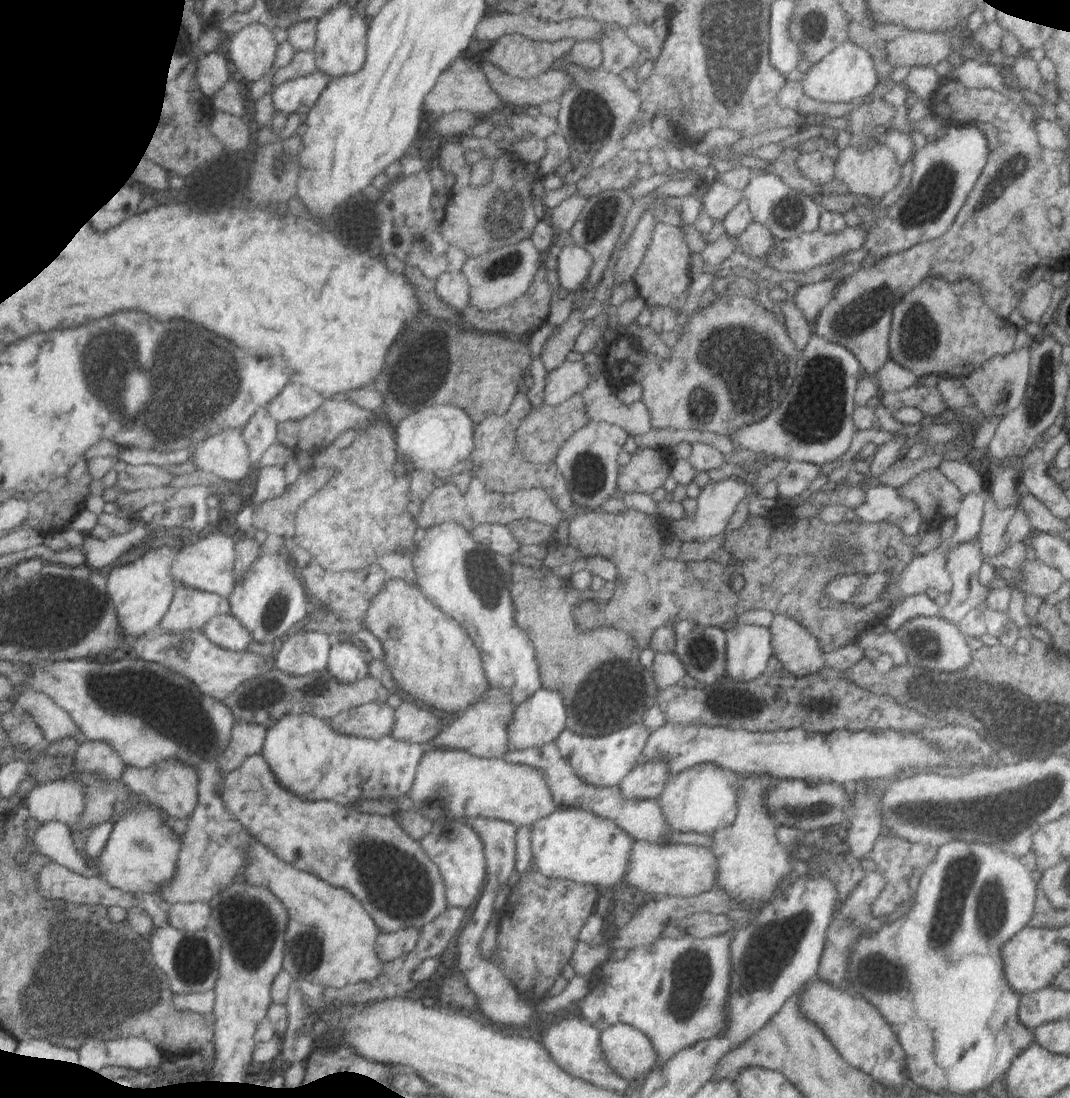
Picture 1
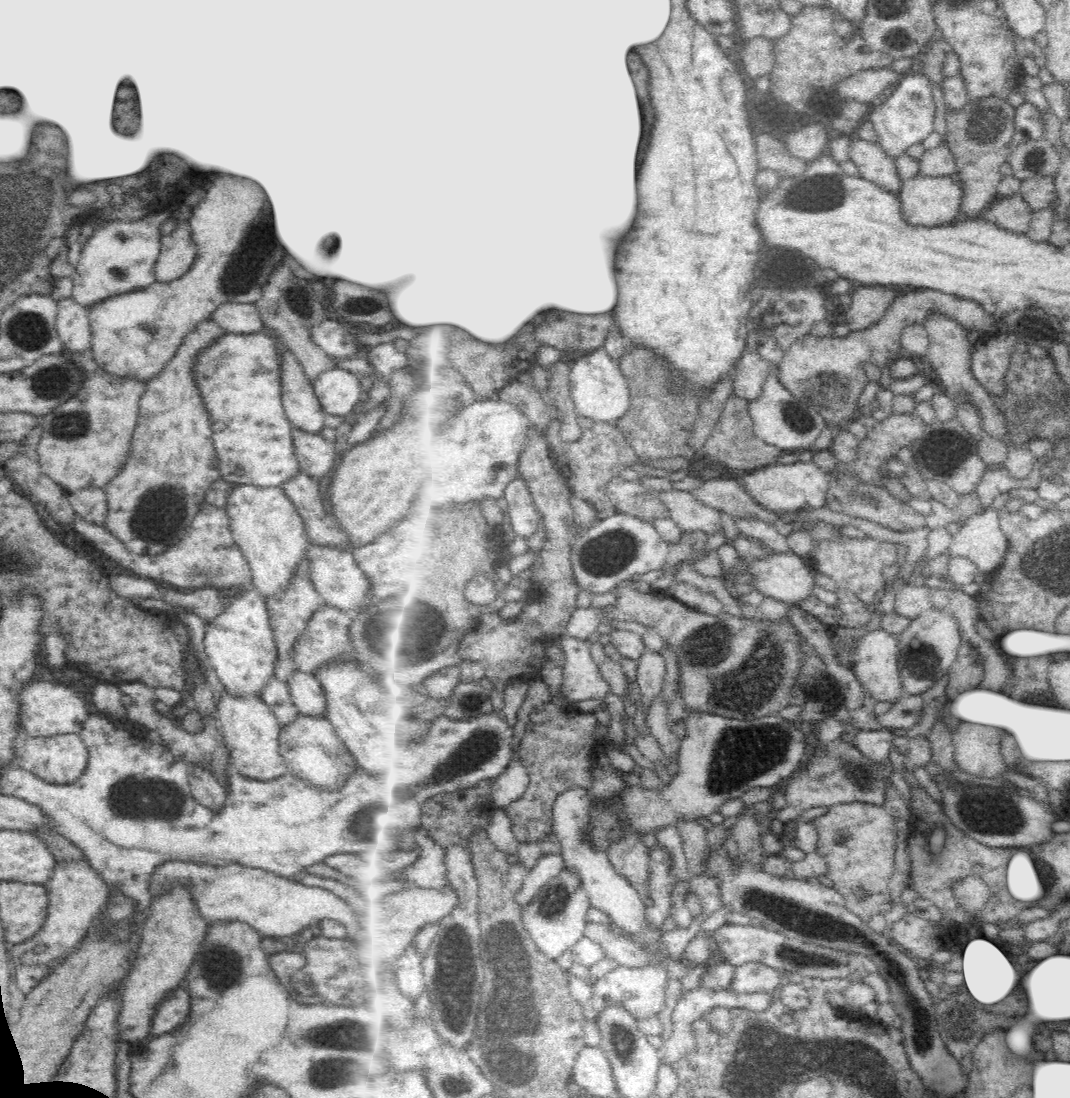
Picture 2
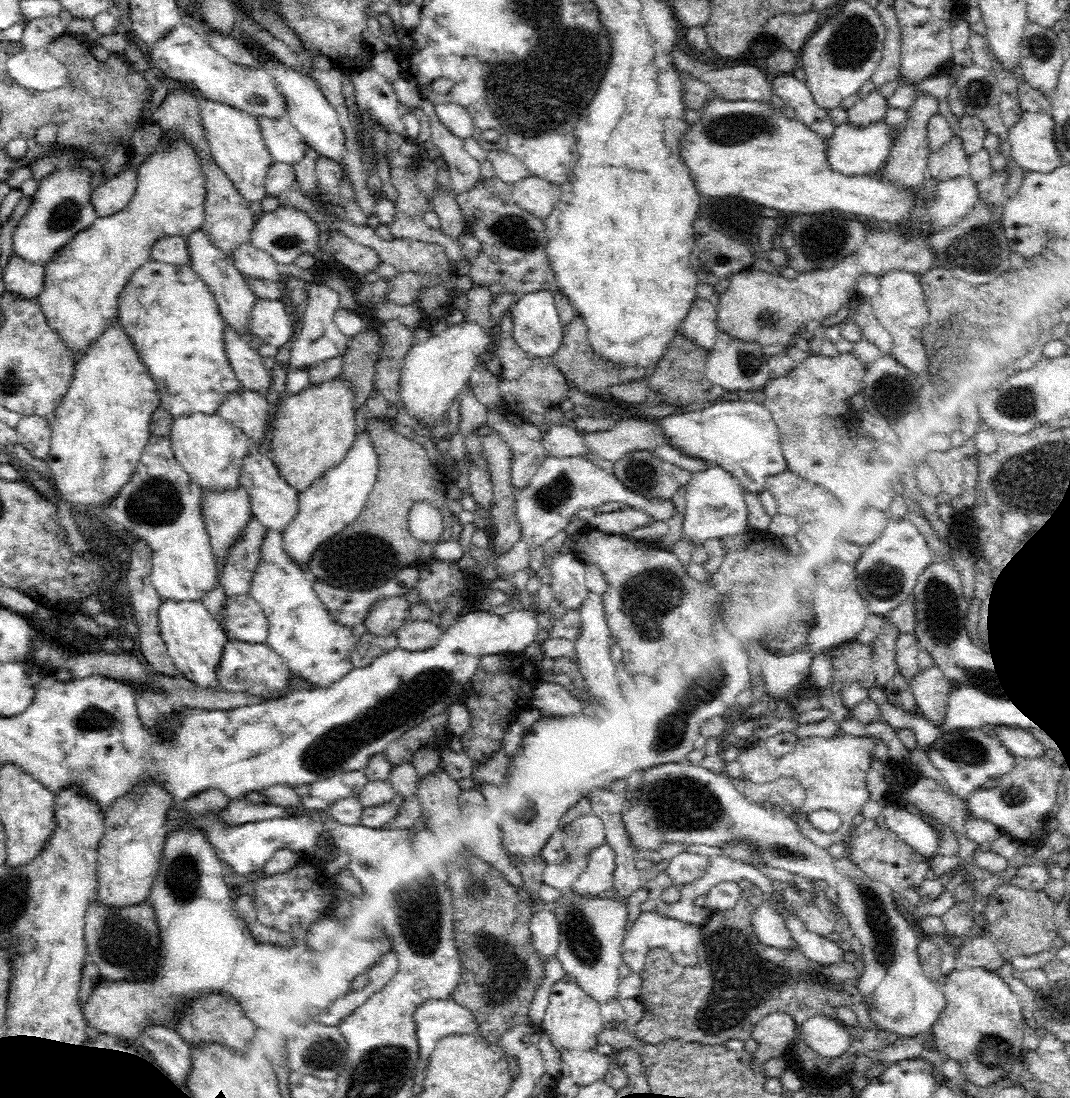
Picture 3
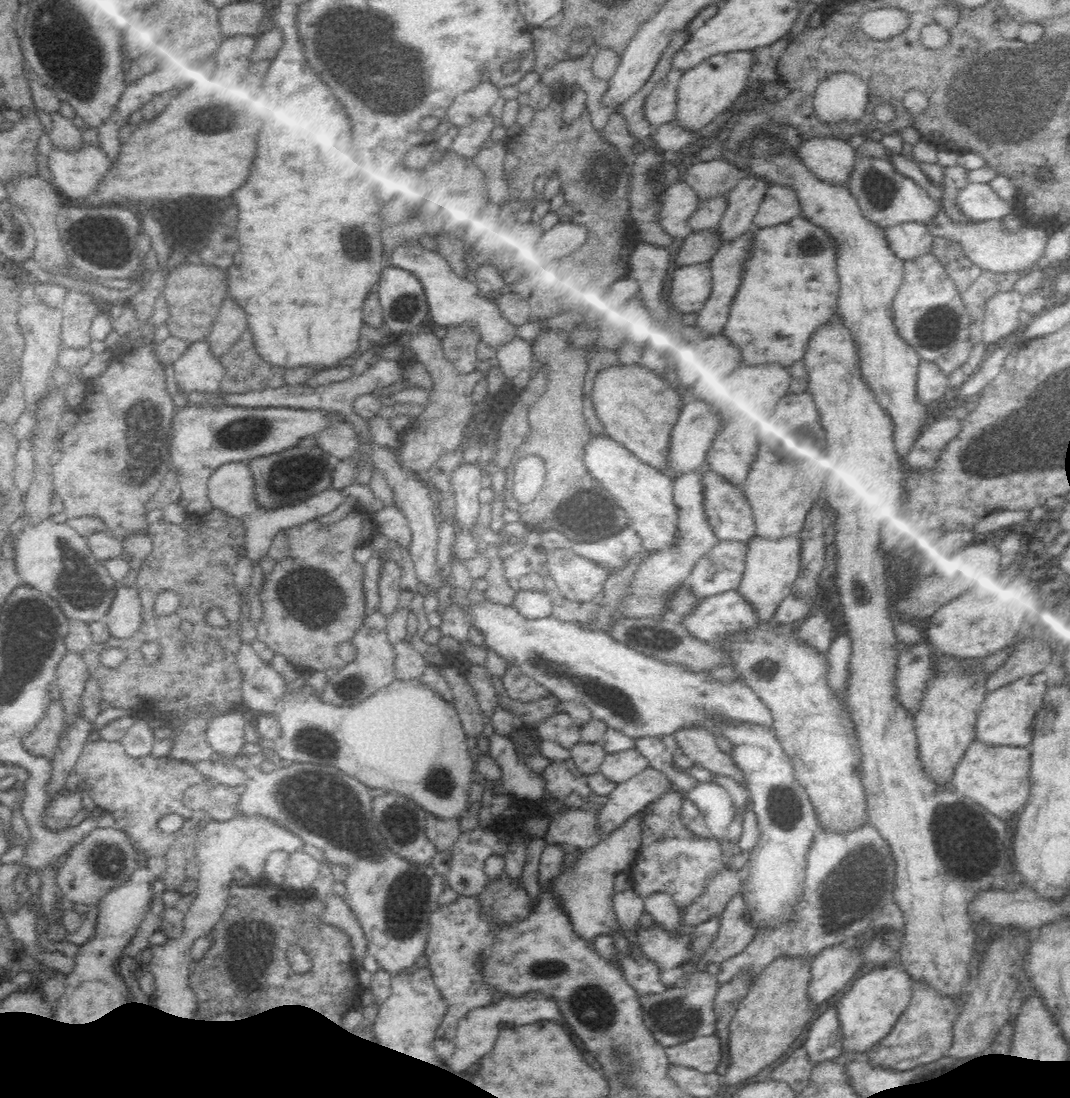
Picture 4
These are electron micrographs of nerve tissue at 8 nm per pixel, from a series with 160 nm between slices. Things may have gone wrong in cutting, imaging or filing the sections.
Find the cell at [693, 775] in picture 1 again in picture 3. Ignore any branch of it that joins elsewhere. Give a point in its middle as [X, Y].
[254, 669]

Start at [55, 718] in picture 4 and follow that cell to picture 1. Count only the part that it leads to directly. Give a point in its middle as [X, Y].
[874, 173]

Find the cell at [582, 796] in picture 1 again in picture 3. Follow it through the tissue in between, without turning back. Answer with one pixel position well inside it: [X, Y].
[225, 510]

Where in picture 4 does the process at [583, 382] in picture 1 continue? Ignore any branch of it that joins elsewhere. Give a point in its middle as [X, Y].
[279, 481]

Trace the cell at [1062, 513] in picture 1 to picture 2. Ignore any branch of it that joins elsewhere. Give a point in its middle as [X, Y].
[756, 977]

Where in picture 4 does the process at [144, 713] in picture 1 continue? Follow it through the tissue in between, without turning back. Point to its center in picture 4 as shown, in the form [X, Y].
[869, 275]

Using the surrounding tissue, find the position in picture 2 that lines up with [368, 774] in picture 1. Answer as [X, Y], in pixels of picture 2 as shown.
[258, 441]

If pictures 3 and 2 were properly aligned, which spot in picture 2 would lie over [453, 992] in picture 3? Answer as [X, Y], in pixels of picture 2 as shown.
[485, 1061]

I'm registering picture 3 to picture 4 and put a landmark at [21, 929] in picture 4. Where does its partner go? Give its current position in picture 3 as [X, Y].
[965, 913]

